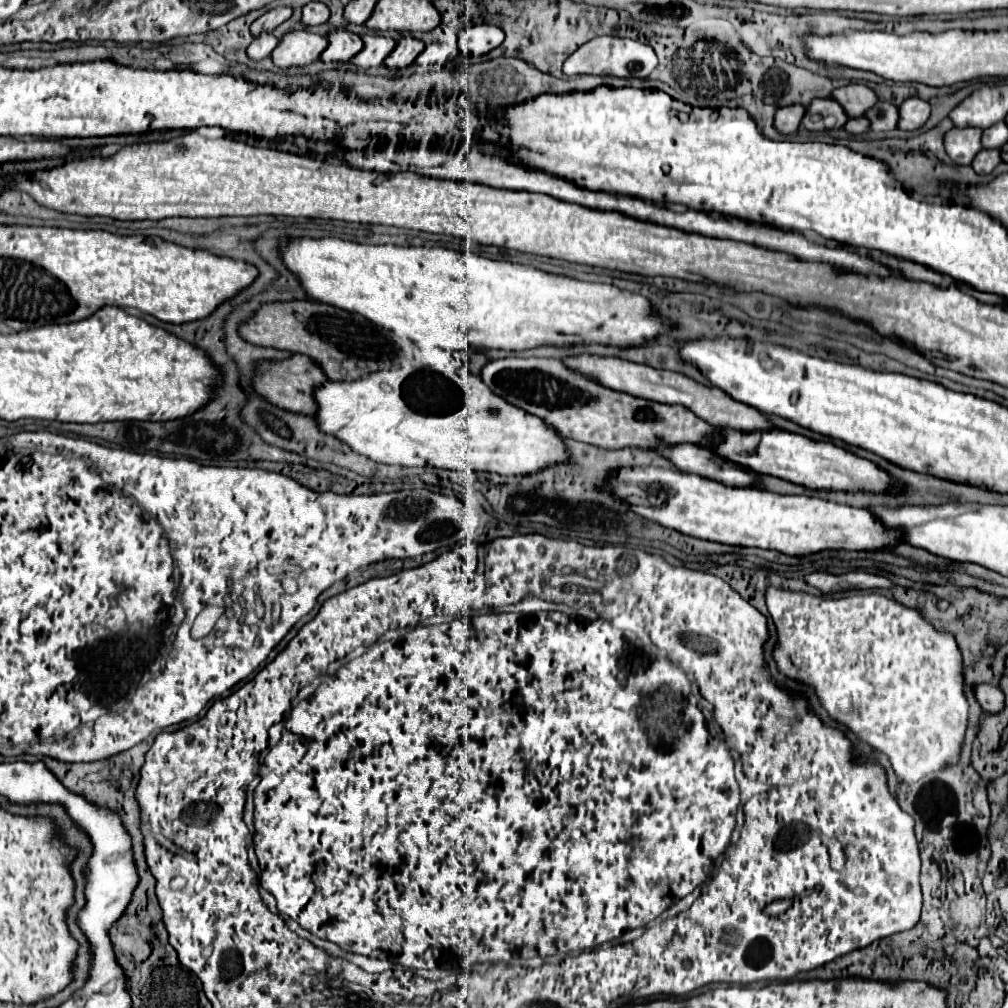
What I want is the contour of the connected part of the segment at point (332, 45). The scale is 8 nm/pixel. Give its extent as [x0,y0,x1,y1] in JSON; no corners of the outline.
[322,30,362,62]

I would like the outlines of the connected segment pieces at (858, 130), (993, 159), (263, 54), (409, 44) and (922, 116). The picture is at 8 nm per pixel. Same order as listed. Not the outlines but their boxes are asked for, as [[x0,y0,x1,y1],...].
[[844,116,870,134],[972,150,1002,174],[248,34,278,60],[384,36,424,68],[900,98,930,130]]

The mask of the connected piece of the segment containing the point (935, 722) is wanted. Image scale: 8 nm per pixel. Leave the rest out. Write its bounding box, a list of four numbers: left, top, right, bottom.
[766,586,970,785]

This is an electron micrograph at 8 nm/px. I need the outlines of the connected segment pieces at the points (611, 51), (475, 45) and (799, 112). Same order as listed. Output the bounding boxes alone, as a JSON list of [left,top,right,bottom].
[[562,36,658,78],[458,24,504,56],[774,106,806,134]]

